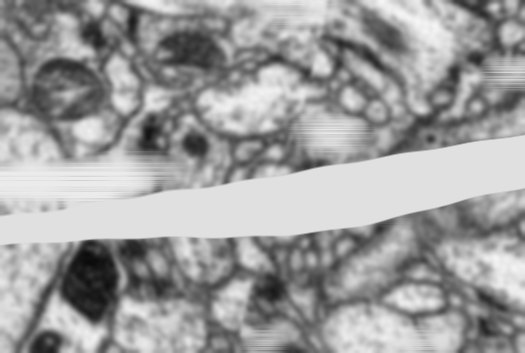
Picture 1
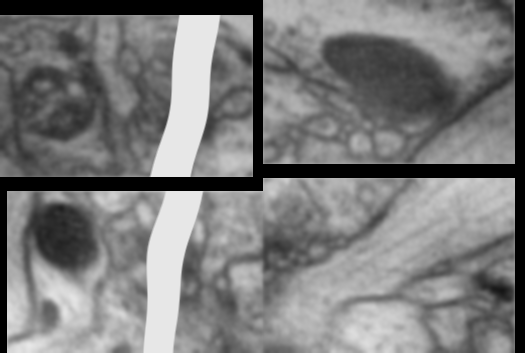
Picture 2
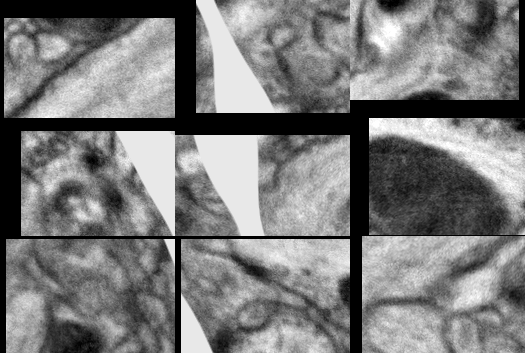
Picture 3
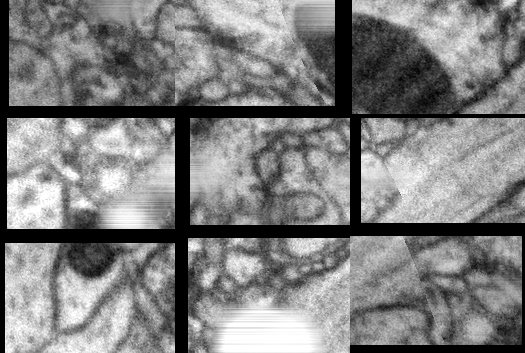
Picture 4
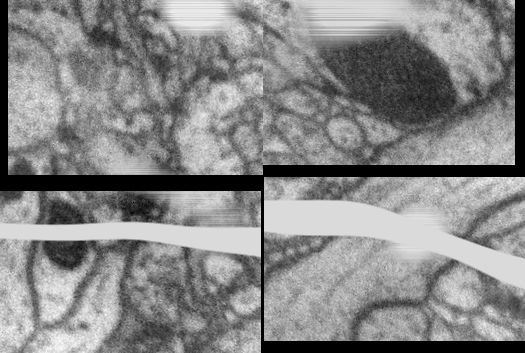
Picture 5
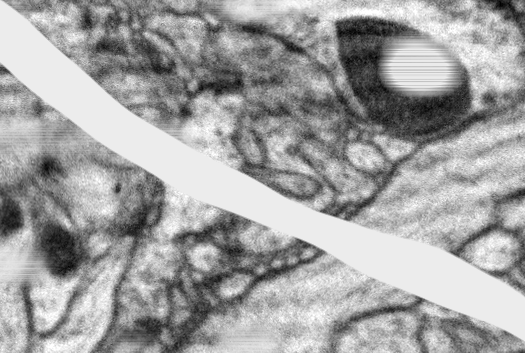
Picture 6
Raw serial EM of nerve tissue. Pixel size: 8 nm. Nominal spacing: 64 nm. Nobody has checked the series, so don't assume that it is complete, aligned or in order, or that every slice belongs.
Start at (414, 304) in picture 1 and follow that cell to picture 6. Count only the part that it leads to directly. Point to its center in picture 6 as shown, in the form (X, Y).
(496, 252)

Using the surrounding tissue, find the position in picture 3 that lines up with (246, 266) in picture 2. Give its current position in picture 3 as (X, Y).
(193, 157)

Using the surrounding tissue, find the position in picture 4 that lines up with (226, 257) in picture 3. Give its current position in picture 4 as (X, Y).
(195, 31)

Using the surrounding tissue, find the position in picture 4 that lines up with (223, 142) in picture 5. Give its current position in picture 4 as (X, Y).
(242, 164)

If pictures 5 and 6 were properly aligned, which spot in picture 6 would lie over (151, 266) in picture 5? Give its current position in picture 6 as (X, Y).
(143, 267)

